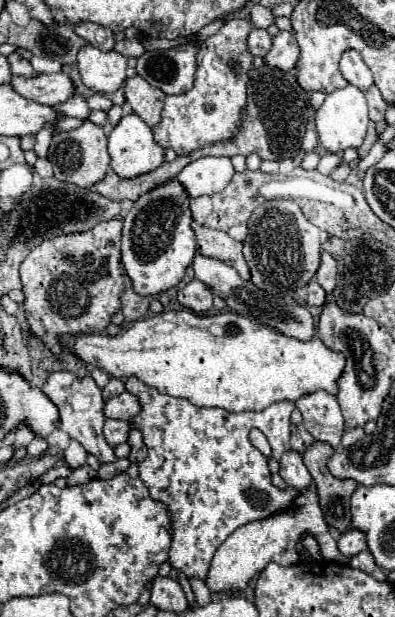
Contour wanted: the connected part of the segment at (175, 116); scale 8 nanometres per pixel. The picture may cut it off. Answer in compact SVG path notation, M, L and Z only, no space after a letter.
M229 19L211 37L207 37L197 53L195 85L187 93L169 95L163 107L163 119L155 127L155 141L173 149L177 155L189 155L205 145L233 139L241 129L241 115L247 107L247 83L253 55L247 47L247 35L253 29L249 19Z

